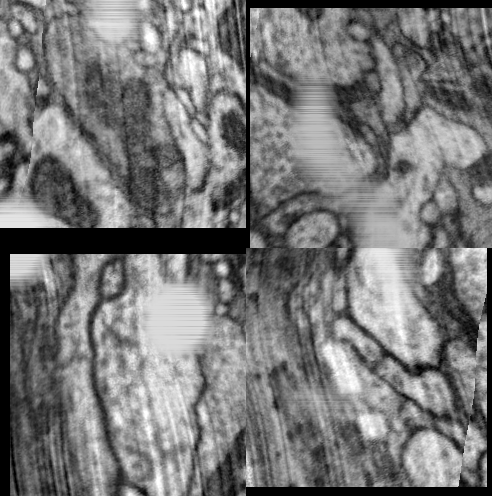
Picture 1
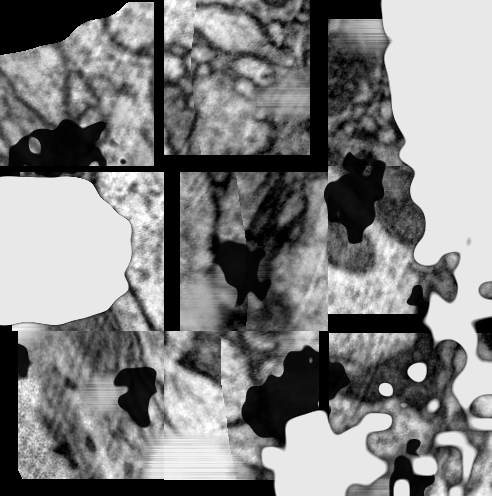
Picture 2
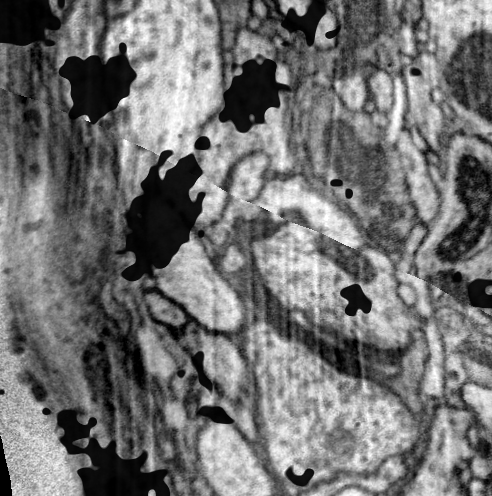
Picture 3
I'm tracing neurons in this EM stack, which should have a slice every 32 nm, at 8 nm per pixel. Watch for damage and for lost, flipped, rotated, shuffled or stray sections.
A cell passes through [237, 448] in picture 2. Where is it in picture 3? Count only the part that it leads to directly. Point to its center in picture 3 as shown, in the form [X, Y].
[217, 356]

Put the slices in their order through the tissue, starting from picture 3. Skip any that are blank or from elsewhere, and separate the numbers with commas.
3, 1, 2

